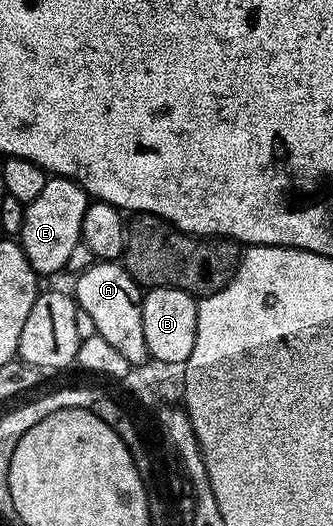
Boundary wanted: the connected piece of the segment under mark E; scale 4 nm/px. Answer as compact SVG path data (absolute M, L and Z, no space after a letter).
M50 176L42 193L24 206L19 244L31 267L39 275L62 272L67 258L76 245L81 244L81 224L91 198L70 177Z

